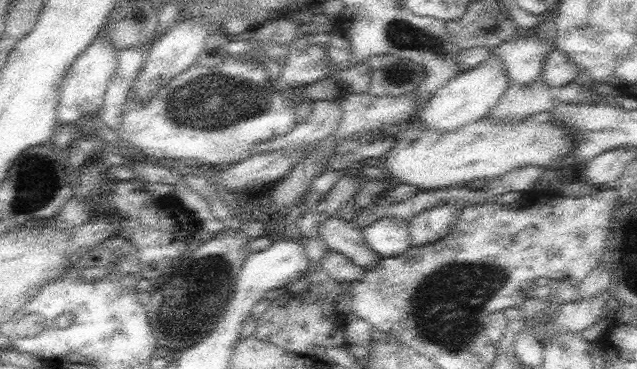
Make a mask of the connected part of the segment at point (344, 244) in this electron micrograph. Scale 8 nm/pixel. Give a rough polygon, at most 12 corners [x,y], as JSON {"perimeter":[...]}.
{"perimeter":[[338,213],[323,221],[319,237],[329,249],[365,269],[383,257],[363,230]]}

